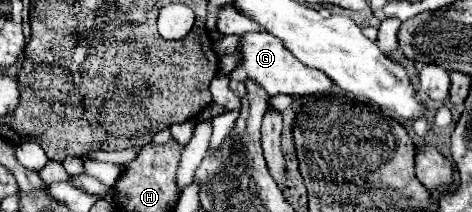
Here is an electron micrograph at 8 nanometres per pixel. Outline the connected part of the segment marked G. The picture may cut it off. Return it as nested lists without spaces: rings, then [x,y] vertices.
[[[250,32],[248,36],[242,36],[242,54],[244,60],[242,64],[230,72],[229,78],[232,80],[256,80],[270,96],[274,94],[290,94],[290,96],[312,96],[312,94],[330,94],[334,82],[330,76],[324,72],[318,72],[314,68],[308,68],[292,52],[286,50],[280,38],[272,34],[262,34],[262,32]]]

